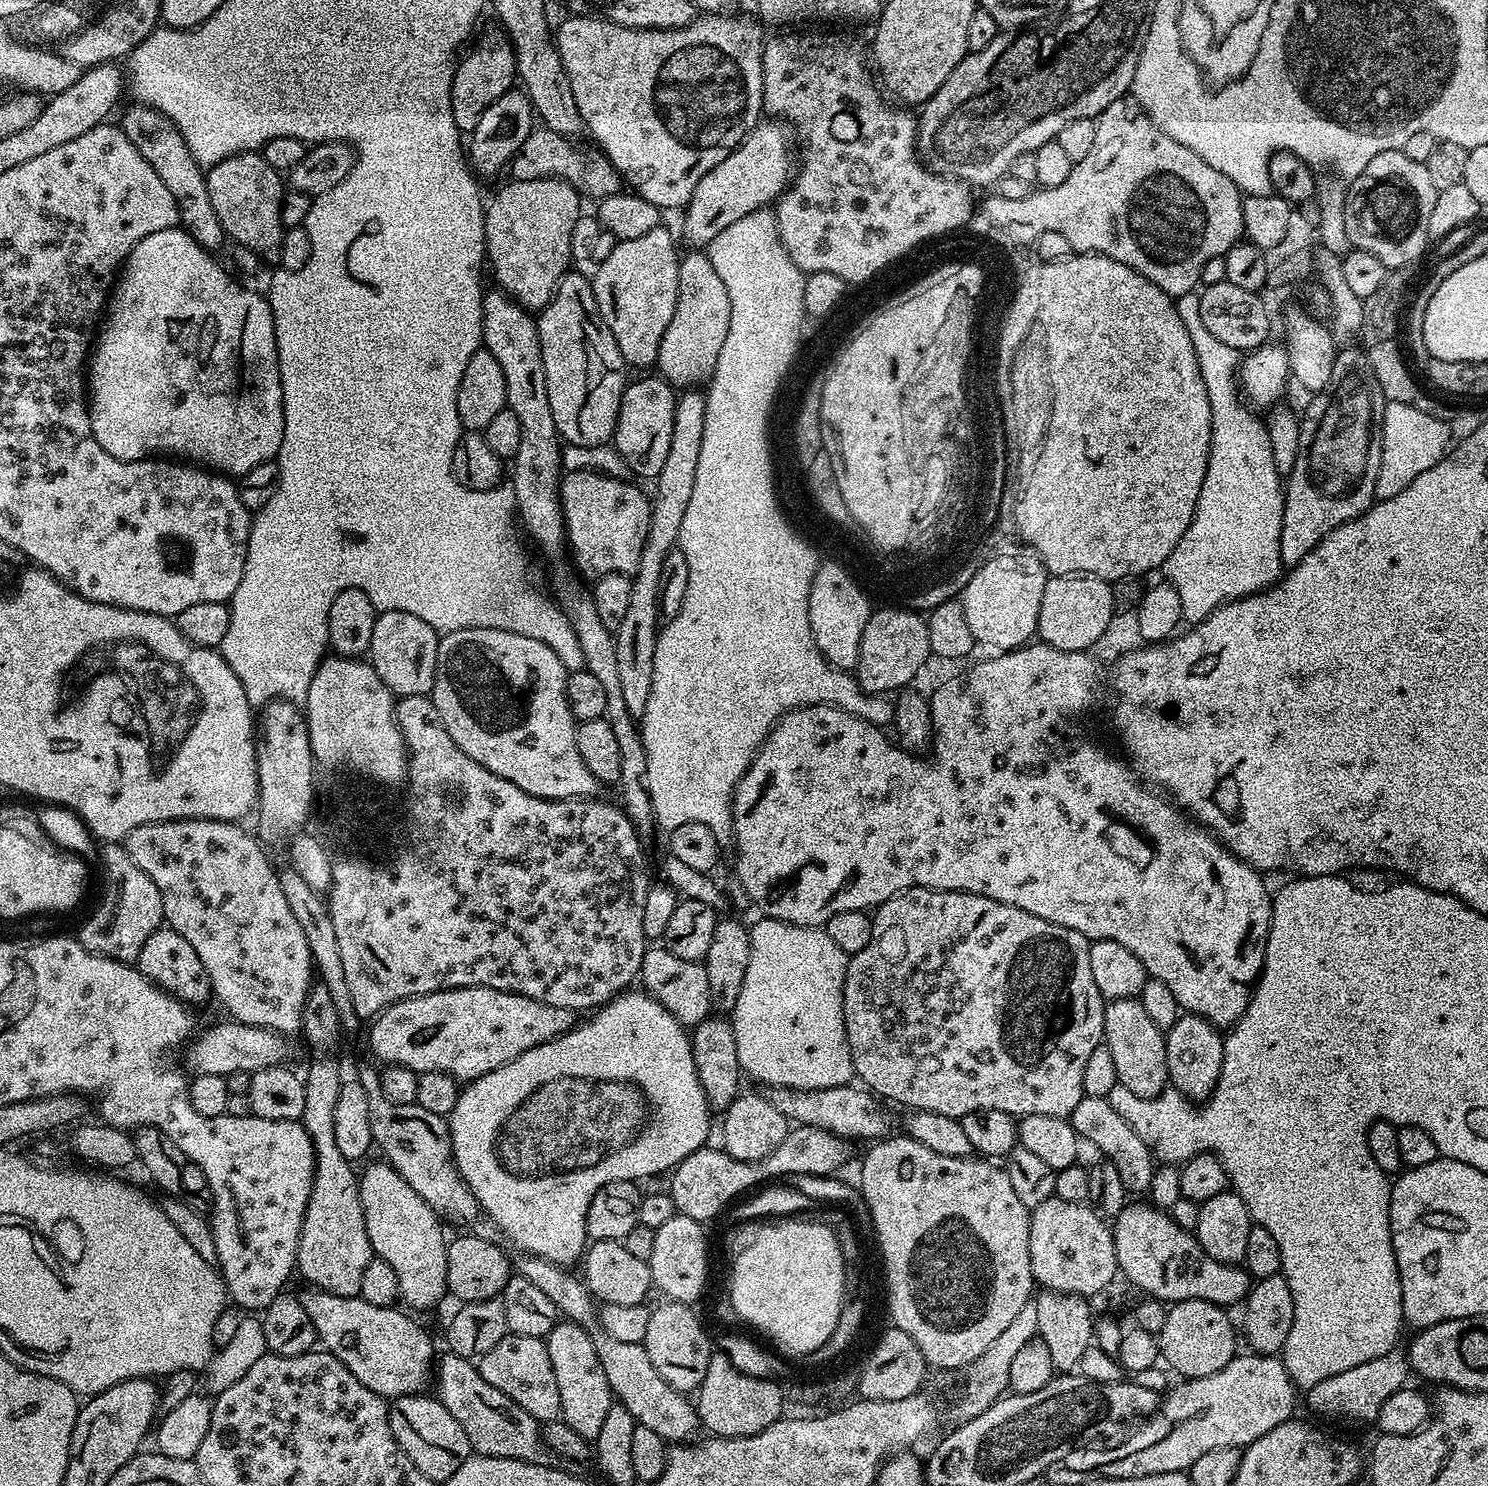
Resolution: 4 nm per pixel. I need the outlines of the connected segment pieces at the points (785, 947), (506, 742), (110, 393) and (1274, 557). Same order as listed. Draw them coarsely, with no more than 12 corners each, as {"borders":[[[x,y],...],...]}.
{"borders":[[[760,918],[730,1013],[764,1086],[853,1079],[850,957]],[[440,636],[450,738],[538,798],[592,798],[558,654]],[[177,226],[134,245],[86,388],[114,458],[279,457],[272,308]],[[1175,297],[1212,445],[1162,566],[1184,620],[1282,575],[1284,488],[1242,353]]]}

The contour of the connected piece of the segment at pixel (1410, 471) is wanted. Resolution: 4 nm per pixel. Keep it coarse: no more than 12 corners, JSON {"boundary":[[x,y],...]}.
{"boundary":[[1384,405],[1376,500],[1449,451],[1449,421]]}

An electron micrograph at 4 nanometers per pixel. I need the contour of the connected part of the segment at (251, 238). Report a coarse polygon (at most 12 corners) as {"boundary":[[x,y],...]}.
{"boundary":[[256,150],[206,172],[229,241],[275,257],[286,184]]}

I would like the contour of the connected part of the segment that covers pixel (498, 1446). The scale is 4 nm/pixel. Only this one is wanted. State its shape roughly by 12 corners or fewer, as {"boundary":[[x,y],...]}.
{"boundary":[[451,1354],[435,1395],[475,1455],[552,1466],[541,1421]]}

